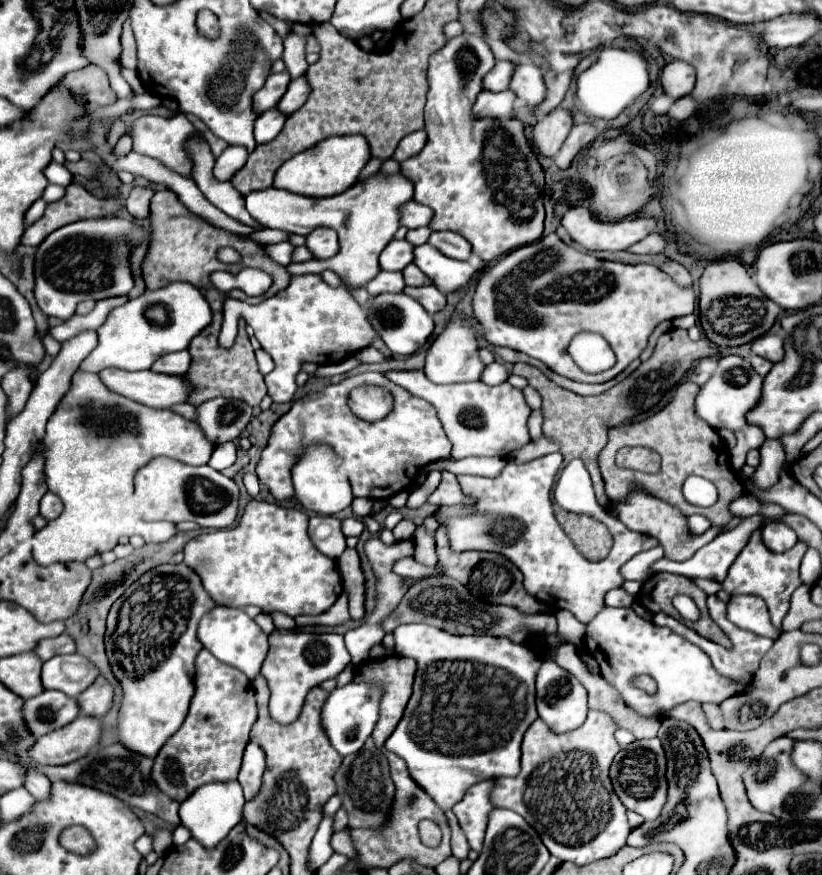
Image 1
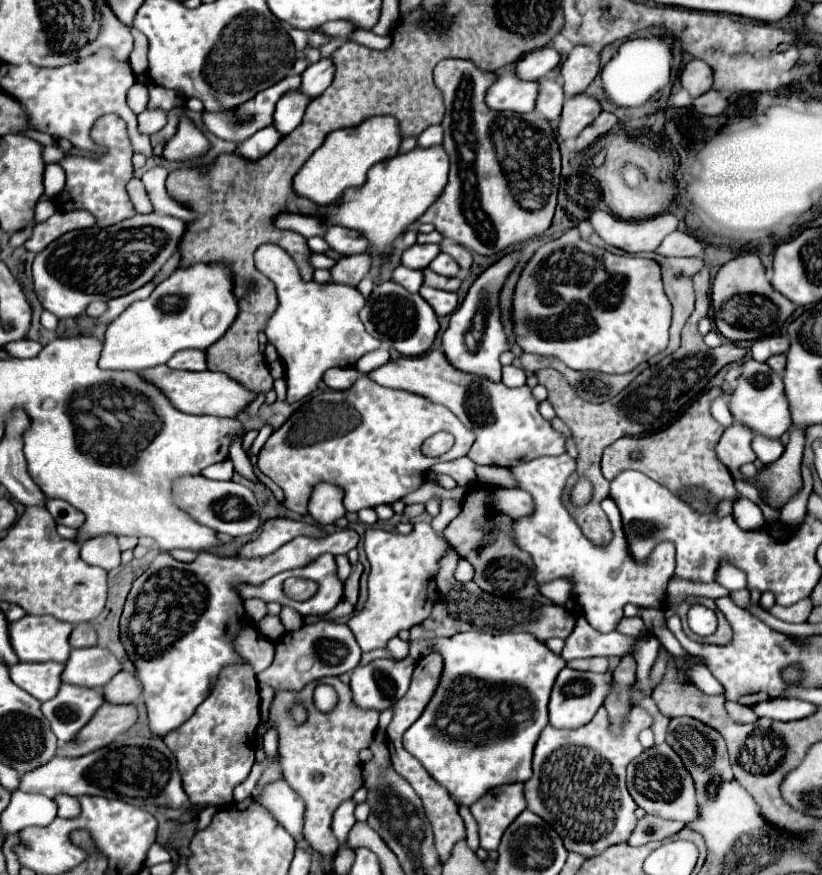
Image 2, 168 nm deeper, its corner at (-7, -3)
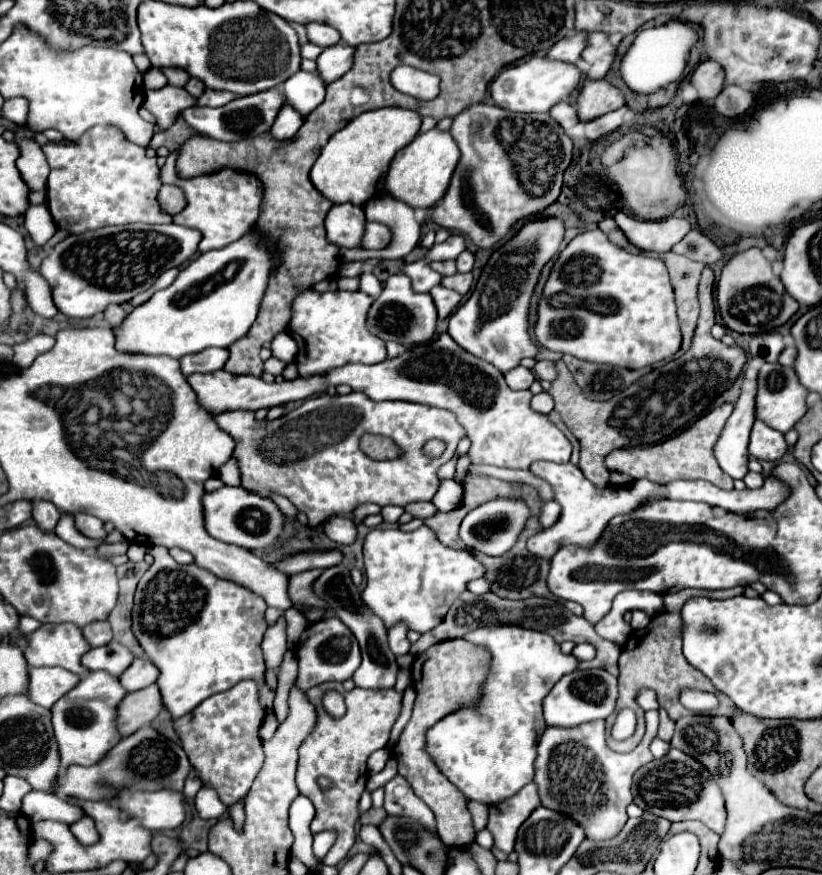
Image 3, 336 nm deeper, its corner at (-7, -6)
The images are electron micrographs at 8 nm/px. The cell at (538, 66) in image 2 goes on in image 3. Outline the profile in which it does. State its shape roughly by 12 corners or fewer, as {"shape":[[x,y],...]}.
{"shape":[[572,32],[556,42],[546,58],[576,62],[586,34]]}

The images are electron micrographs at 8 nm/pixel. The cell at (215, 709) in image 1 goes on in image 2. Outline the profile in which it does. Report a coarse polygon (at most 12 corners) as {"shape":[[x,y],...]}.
{"shape":[[226,667],[164,739],[192,803],[232,803],[254,765],[258,681]]}

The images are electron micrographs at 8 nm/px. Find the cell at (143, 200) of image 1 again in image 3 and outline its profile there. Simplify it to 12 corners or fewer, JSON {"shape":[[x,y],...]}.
{"shape":[[230,168],[180,180],[182,188],[174,222],[202,232],[200,252],[242,238],[258,218],[260,182]]}

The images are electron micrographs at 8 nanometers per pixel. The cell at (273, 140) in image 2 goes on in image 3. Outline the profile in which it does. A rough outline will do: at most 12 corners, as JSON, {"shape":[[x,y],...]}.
{"shape":[[284,104],[270,136],[290,140],[304,118]]}

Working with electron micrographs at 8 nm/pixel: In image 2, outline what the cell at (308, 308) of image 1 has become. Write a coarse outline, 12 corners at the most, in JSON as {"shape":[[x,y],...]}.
{"shape":[[274,244],[254,253],[280,305],[266,337],[288,403],[380,347],[356,287],[302,281]]}

